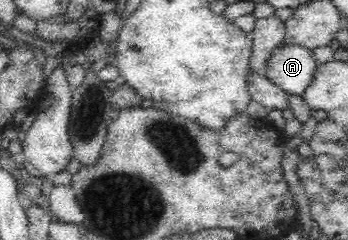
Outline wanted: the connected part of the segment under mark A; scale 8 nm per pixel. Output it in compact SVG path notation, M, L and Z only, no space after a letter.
M283 41L266 65L266 78L290 96L303 96L314 81L317 65L310 50L297 45L286 46Z

